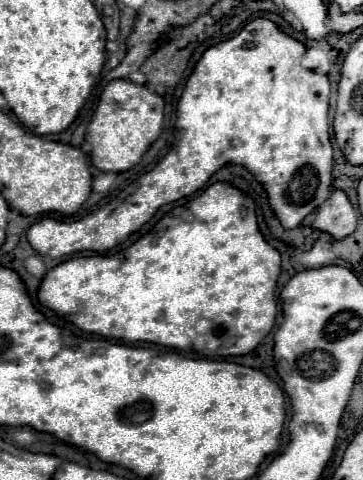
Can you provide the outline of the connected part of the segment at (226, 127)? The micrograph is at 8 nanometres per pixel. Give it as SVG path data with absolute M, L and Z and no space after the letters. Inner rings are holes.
M259 17L259 19L249 21L233 39L221 41L221 43L211 45L209 49L205 49L205 53L201 55L201 59L199 59L197 65L193 67L191 75L187 77L185 89L183 89L183 93L181 93L181 97L179 97L179 103L177 103L177 121L175 121L175 129L177 129L177 131L175 131L173 147L171 147L169 153L155 165L155 169L151 169L151 173L141 175L141 177L139 177L137 181L133 181L127 189L123 189L121 195L117 195L115 199L111 199L109 203L105 203L103 207L95 209L93 213L85 215L85 217L79 219L79 221L65 223L65 221L53 219L53 217L45 217L45 219L37 221L37 223L31 225L29 231L27 231L27 239L29 239L31 247L33 247L37 253L49 255L49 257L65 257L65 255L73 255L73 253L77 253L77 251L99 251L99 253L109 251L109 249L113 249L115 245L123 243L133 231L141 229L141 225L145 225L145 223L155 215L155 211L157 211L161 205L173 203L173 201L177 201L177 199L181 199L181 197L187 197L187 195L195 193L197 189L201 189L201 187L207 183L207 179L209 179L221 165L225 165L225 163L245 165L245 167L257 177L257 181L263 183L263 187L267 189L267 193L269 193L269 205L271 205L273 213L277 215L277 219L281 221L281 225L283 225L285 229L297 227L311 211L315 211L315 209L329 197L329 193L331 193L331 171L333 171L333 147L331 147L331 139L329 139L329 121L327 121L327 113L329 113L329 91L331 91L331 87L329 87L329 77L327 77L325 73L317 73L317 71L313 71L313 69L303 67L301 61L303 61L305 53L307 53L307 45L303 45L301 41L297 41L297 39L285 35L273 21L269 21L269 19L265 19L265 17Z

